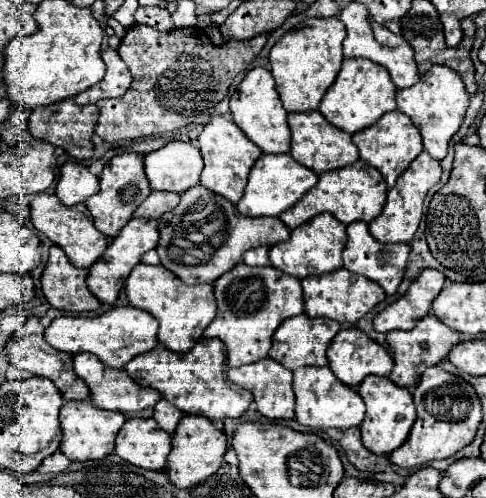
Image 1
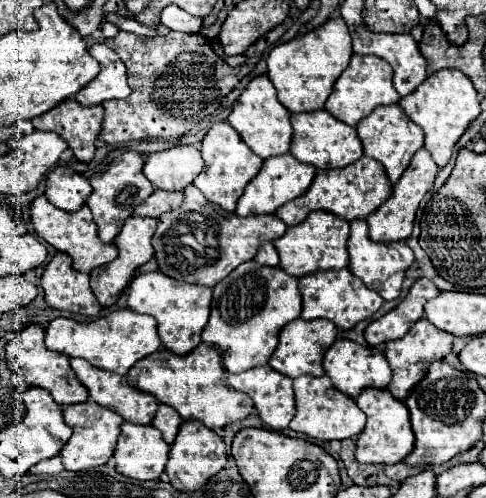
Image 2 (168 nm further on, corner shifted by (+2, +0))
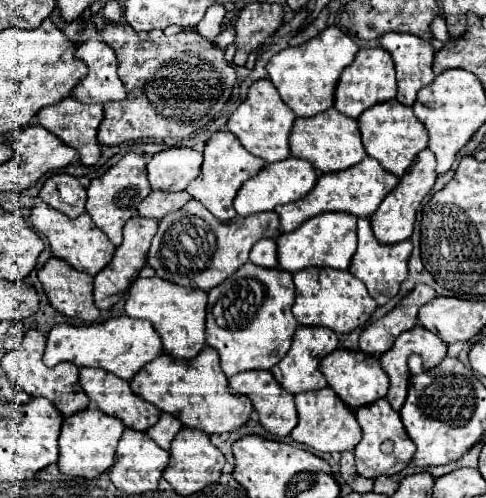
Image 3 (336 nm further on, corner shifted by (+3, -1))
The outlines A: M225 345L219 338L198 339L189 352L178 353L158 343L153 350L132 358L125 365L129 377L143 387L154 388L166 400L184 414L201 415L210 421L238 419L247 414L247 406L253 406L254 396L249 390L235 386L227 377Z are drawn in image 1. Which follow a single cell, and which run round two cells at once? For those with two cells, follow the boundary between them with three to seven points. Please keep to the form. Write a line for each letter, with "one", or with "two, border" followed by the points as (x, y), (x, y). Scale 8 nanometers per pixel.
A: one

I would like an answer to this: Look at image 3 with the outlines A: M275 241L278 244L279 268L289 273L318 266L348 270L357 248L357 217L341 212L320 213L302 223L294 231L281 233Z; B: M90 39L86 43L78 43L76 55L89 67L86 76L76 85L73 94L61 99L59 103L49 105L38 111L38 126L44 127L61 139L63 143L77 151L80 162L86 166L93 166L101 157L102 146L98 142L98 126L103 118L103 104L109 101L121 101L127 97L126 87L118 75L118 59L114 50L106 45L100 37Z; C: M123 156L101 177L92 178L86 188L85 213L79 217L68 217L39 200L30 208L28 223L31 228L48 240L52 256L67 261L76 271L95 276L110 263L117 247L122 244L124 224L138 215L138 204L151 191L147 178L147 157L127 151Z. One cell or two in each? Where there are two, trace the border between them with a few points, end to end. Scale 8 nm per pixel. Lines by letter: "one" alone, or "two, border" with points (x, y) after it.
A: one
B: two, border (72, 96), (80, 102), (102, 104)
C: two, border (85, 212), (101, 230), (116, 248)

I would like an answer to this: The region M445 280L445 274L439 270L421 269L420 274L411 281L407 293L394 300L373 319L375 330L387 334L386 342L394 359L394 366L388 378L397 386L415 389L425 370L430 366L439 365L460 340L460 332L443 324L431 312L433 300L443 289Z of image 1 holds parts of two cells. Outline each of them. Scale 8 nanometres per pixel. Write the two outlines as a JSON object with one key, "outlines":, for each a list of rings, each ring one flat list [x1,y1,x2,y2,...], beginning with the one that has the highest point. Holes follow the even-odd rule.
{"outlines":[[[421,269,407,293,375,316,372,323,375,330,379,333,411,330,418,320,431,313,433,300,443,289,445,280,445,274,439,270]],[[432,312,418,320,411,330,391,330,386,334,386,342,391,348,394,359,394,366,388,378,395,382,395,385,406,387,406,389,415,389,425,370,430,366,439,365,439,362,448,357,451,349,460,340,460,332,443,324]]]}

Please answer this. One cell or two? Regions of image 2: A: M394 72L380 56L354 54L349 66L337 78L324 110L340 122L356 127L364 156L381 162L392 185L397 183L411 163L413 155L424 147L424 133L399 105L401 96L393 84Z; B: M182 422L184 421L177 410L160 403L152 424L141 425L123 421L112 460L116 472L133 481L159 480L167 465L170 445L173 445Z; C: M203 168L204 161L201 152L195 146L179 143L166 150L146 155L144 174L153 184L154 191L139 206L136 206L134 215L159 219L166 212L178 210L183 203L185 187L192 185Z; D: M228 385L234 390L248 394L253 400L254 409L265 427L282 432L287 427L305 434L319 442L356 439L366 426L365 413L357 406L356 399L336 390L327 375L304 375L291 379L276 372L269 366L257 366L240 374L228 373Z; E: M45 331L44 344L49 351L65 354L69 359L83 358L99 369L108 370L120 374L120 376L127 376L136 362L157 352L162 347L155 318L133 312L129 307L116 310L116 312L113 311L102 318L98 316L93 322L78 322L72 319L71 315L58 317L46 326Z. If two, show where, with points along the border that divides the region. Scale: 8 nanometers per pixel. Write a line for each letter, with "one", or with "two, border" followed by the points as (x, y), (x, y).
A: two, border (397, 103), (378, 105), (356, 126)
B: two, border (151, 425), (159, 431), (161, 437), (169, 445)
C: two, border (154, 189), (169, 190), (183, 191)
D: two, border (294, 379), (292, 388), (295, 413), (288, 426)
E: one

